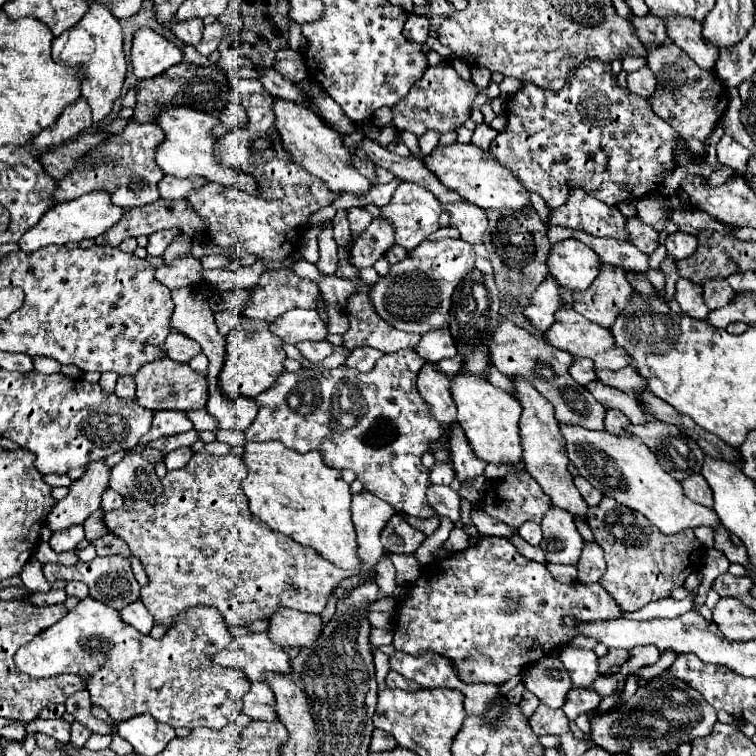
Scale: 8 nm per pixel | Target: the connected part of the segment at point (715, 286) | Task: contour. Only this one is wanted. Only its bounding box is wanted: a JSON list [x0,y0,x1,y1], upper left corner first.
[702,280,736,310]

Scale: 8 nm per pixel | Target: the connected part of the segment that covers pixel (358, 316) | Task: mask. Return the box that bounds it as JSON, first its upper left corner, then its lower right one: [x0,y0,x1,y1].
[344,286,420,354]

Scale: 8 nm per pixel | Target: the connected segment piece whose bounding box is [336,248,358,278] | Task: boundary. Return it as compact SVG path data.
M340 248L340 270L336 274L340 274L342 278L356 278L358 270L348 264L348 254L350 254L350 248Z

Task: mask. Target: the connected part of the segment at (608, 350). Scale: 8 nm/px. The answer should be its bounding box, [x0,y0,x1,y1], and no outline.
[544,308,628,370]

